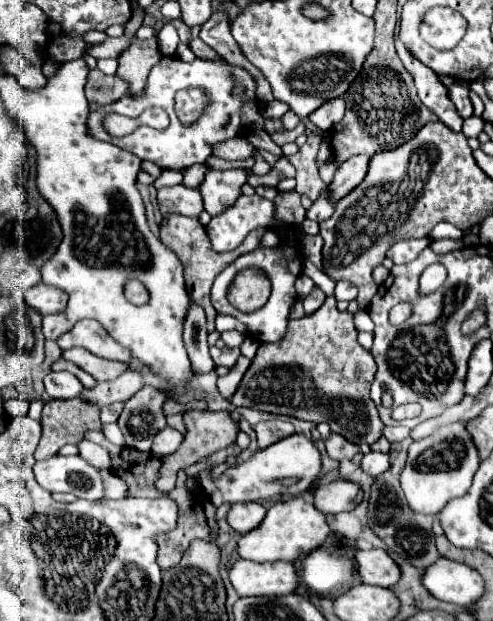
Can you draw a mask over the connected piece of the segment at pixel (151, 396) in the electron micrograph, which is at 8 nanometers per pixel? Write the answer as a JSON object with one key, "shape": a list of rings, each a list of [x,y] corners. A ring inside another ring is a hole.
{"shape":[[[143,387],[125,403],[117,425],[125,435],[127,447],[135,447],[139,451],[151,449],[155,433],[165,427],[165,415],[161,411],[163,401],[163,393],[153,387]]]}

